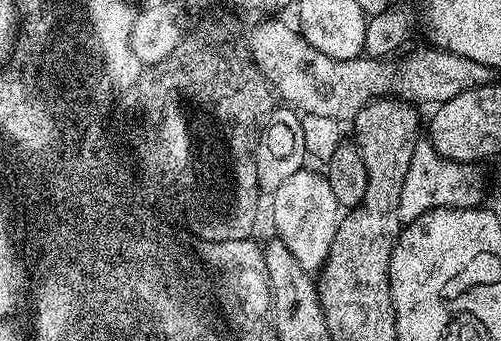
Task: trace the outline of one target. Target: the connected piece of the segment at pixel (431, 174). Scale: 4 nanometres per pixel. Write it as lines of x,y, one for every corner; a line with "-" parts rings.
417,142
414,157
410,157
410,169
406,169
406,182
402,185
402,197
398,204
398,221
402,225
414,222
418,217
439,207
478,207
484,199
484,175
474,163
459,163
444,159
431,142

